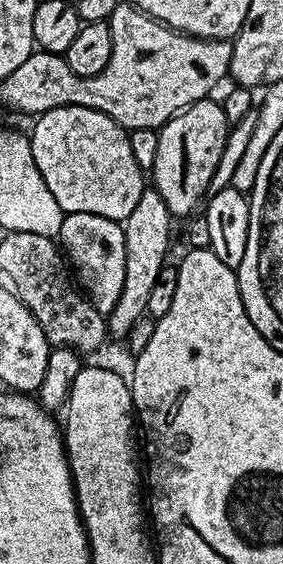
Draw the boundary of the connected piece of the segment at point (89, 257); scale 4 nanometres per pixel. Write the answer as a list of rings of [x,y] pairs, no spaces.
[[[69,212],[62,222],[58,243],[88,301],[99,312],[112,312],[114,302],[118,302],[122,294],[122,282],[126,282],[126,238],[123,223],[102,218],[98,214]]]

